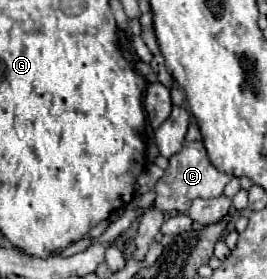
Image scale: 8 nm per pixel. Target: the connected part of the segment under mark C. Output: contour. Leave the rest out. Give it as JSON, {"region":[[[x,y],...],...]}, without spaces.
{"region":[[[186,141],[184,147],[170,157],[170,165],[164,171],[164,177],[156,183],[156,201],[154,205],[168,213],[168,211],[176,211],[176,213],[186,213],[190,209],[190,203],[198,197],[202,199],[212,199],[212,197],[220,197],[224,193],[226,183],[230,181],[230,177],[222,171],[218,171],[210,159],[208,153],[204,149],[202,141]]]}

